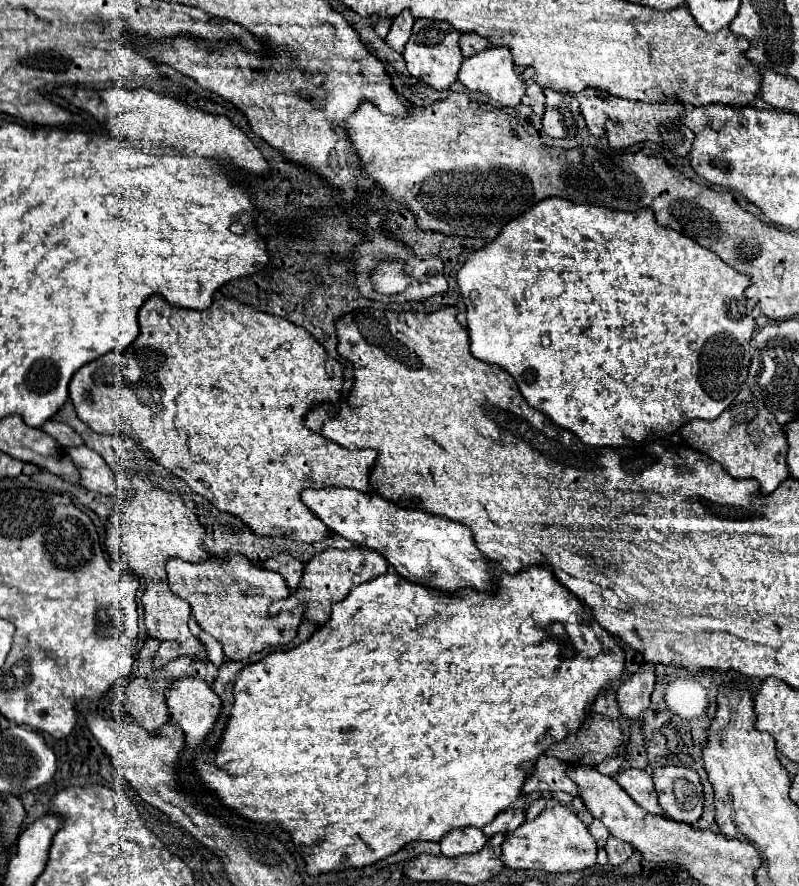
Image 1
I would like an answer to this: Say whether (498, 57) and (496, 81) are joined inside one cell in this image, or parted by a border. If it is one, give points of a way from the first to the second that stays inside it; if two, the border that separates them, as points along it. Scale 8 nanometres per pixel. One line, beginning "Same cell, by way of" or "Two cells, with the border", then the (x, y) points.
Same cell, by way of (491, 79)

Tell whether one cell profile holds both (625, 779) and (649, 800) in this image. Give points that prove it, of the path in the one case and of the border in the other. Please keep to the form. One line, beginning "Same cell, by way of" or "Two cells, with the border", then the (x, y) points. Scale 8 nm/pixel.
Same cell, by way of (633, 791)

